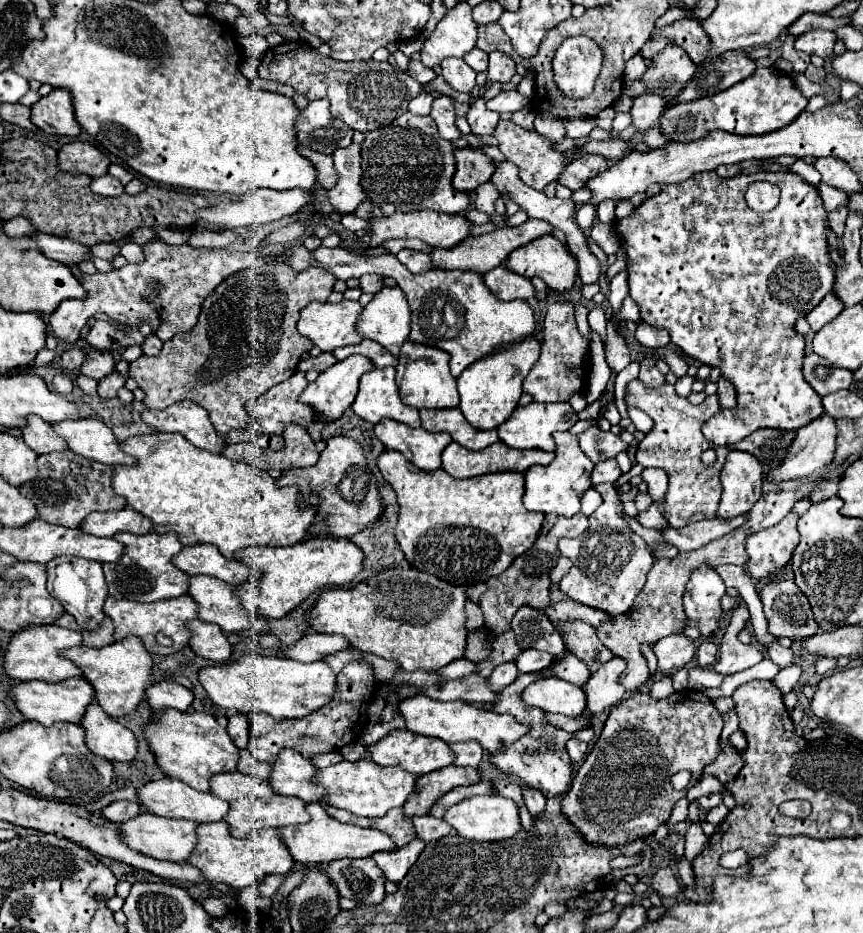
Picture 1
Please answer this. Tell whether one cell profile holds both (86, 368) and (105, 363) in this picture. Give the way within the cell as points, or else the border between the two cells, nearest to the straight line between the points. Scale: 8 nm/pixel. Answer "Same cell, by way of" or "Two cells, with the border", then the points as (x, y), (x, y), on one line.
Same cell, by way of (95, 364)

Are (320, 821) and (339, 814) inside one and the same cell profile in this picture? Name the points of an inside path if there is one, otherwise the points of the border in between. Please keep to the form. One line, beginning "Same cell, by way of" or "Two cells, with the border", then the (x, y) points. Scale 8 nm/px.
Two cells, with the border (322, 804), (323, 809), (332, 818), (337, 819), (341, 823), (378, 829), (384, 834), (389, 835), (395, 842), (396, 848)

